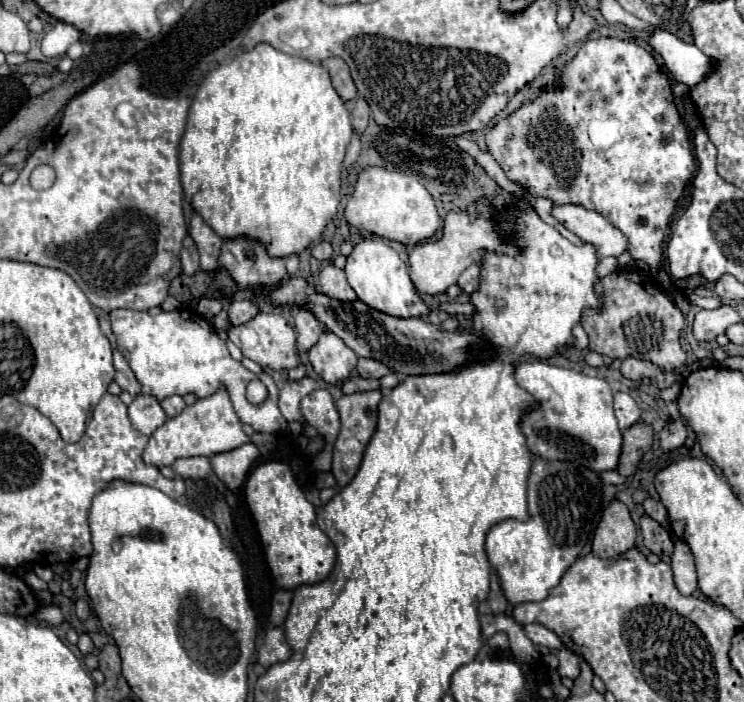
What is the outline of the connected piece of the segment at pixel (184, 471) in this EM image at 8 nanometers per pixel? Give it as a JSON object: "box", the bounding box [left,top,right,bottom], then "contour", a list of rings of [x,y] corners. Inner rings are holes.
{"box":[172,457,212,479],"contour":[[[188,457],[188,459],[178,459],[172,465],[174,473],[182,479],[204,479],[212,469],[208,457]]]}

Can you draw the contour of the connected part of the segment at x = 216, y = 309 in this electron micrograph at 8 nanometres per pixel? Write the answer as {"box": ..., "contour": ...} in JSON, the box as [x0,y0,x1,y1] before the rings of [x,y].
{"box":[196,299,222,321],"contour":[[[200,299],[196,311],[198,311],[206,321],[212,321],[212,317],[222,311],[222,303],[220,303],[220,301],[212,301],[212,299]]]}

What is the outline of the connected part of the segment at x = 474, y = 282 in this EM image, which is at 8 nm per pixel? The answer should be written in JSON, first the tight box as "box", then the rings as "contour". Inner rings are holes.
{"box":[458,263,482,293],"contour":[[[476,263],[476,265],[470,265],[458,279],[458,285],[466,291],[466,293],[474,293],[478,291],[480,287],[480,271],[482,271],[482,265]]]}

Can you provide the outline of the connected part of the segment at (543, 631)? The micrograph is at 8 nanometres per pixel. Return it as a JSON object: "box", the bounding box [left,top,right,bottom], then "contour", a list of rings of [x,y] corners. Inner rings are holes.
{"box":[524,623,562,649],"contour":[[[528,623],[528,625],[524,625],[524,630],[535,645],[550,647],[550,649],[562,647],[562,641],[558,639],[558,635],[540,623]]]}

